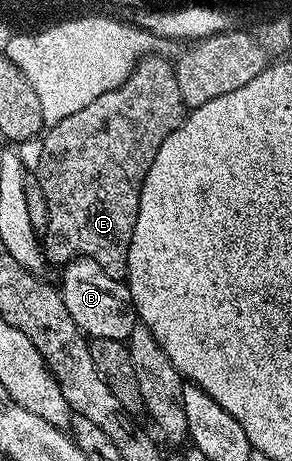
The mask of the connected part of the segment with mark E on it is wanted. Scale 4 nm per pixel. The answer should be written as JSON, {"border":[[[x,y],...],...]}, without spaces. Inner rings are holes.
{"border":[[[152,55],[147,59],[136,62],[136,68],[132,74],[121,83],[114,91],[106,91],[106,95],[98,95],[94,103],[82,107],[82,111],[74,111],[74,115],[66,115],[57,125],[47,126],[46,132],[42,137],[42,155],[40,156],[40,168],[38,176],[42,183],[42,195],[46,195],[46,207],[50,211],[50,223],[48,230],[42,234],[42,248],[45,258],[52,261],[57,267],[63,267],[76,257],[89,257],[98,263],[114,279],[124,281],[128,276],[128,252],[130,251],[130,239],[134,235],[134,223],[138,215],[138,203],[140,202],[140,192],[142,183],[150,171],[150,163],[154,163],[154,155],[158,155],[158,147],[166,143],[166,135],[170,135],[176,130],[185,119],[186,106],[182,99],[182,91],[178,91],[178,79],[173,62],[164,55]]]}

